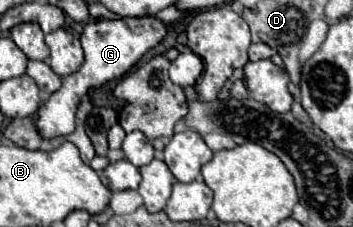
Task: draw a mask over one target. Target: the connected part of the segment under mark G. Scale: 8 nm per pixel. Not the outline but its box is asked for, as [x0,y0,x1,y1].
[35,18,167,138]

